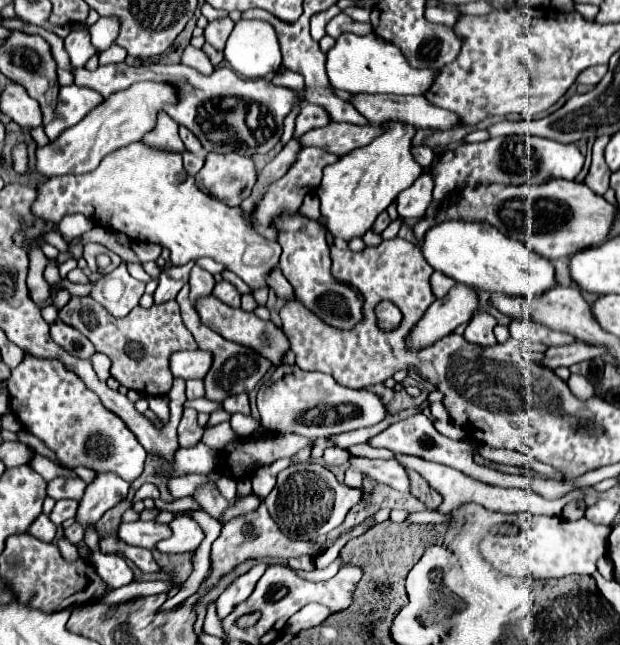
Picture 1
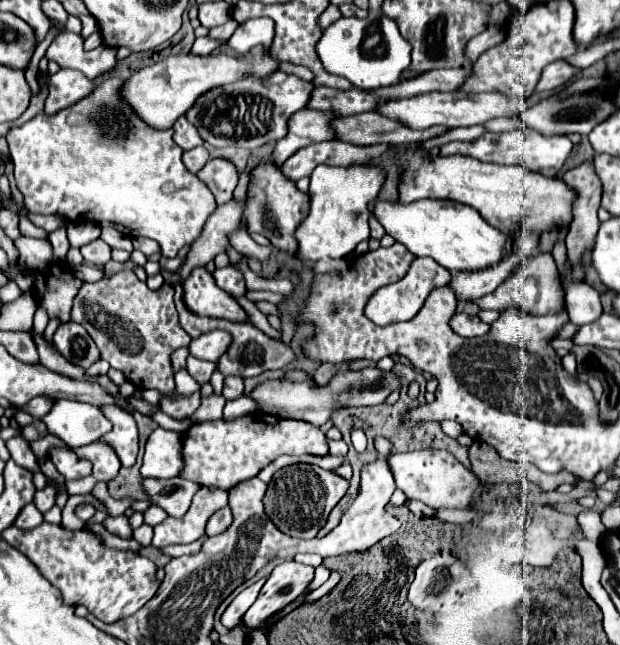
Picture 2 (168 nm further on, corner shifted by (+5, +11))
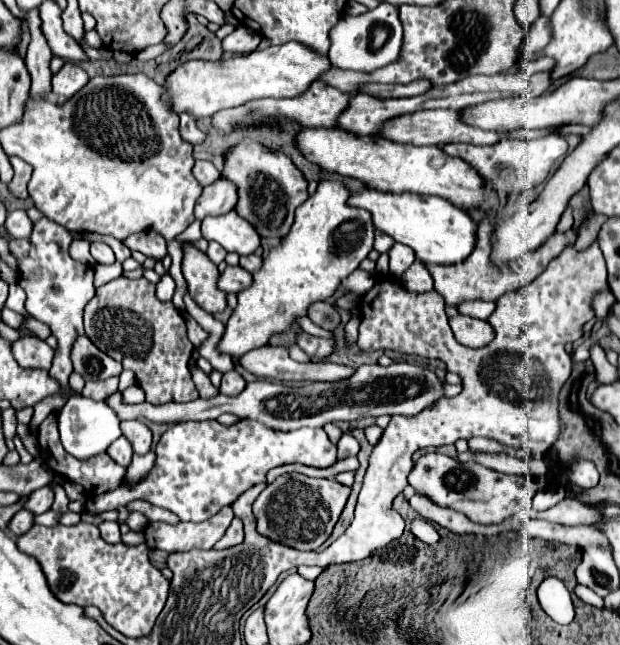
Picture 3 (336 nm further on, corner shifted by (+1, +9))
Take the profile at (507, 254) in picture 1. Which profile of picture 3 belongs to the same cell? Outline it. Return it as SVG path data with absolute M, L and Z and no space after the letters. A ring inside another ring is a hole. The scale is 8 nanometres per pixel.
M364 188L350 194L350 206L368 210L372 214L374 228L392 236L396 242L406 244L414 250L416 258L424 264L456 264L466 260L476 242L476 222L468 212L460 210L452 202L434 196L420 196L408 192L380 192L374 188Z

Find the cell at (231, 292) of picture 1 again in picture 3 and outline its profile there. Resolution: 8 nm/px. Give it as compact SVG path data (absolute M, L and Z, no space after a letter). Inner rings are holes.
M226 266L226 270L220 274L218 280L218 288L224 292L240 292L250 284L252 284L252 274L240 266Z

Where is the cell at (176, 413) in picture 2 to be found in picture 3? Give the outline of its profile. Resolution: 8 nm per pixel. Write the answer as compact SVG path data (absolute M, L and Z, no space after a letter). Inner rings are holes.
M122 276L100 286L96 290L96 296L84 308L84 328L92 344L96 344L108 356L118 354L122 358L122 366L136 374L138 386L146 394L146 402L166 404L166 402L192 402L198 398L198 390L190 374L190 358L194 352L194 344L188 340L186 322L172 302L160 302L156 298L156 286L146 278L130 280Z

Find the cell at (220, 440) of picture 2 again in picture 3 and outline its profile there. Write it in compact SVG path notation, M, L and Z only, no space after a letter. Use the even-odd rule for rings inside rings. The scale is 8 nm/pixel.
M216 420L172 424L162 434L154 452L156 452L156 462L146 476L142 476L132 486L124 484L110 494L90 498L86 502L86 510L100 514L106 510L118 510L120 506L128 506L134 500L146 500L154 506L174 512L182 522L204 522L210 516L218 514L224 506L230 506L248 488L252 488L260 482L266 482L268 470L272 470L276 466L300 462L300 464L314 466L314 468L328 468L338 460L336 444L330 442L330 438L326 436L326 432L322 428L300 428L294 432L278 432L278 430L270 430L268 426L262 426L262 422L254 422L254 420L238 420L232 426L222 426Z

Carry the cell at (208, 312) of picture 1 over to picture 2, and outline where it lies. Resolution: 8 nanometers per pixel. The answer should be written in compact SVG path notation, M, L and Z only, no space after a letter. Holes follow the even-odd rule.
M194 268L184 286L184 302L198 316L224 318L230 322L250 322L250 316L228 292L220 290L210 272Z

